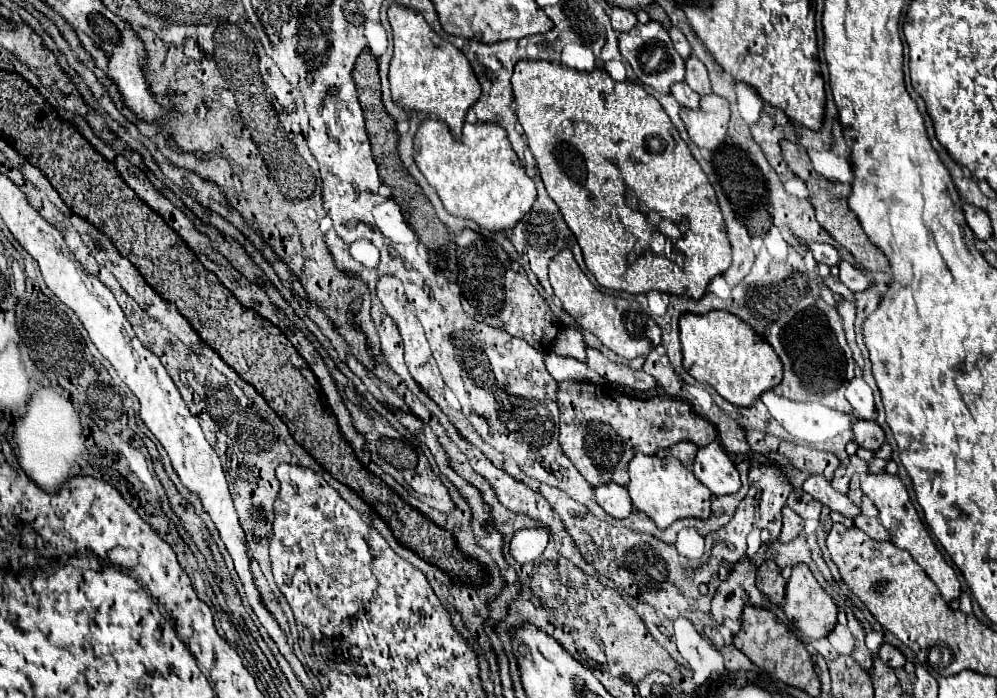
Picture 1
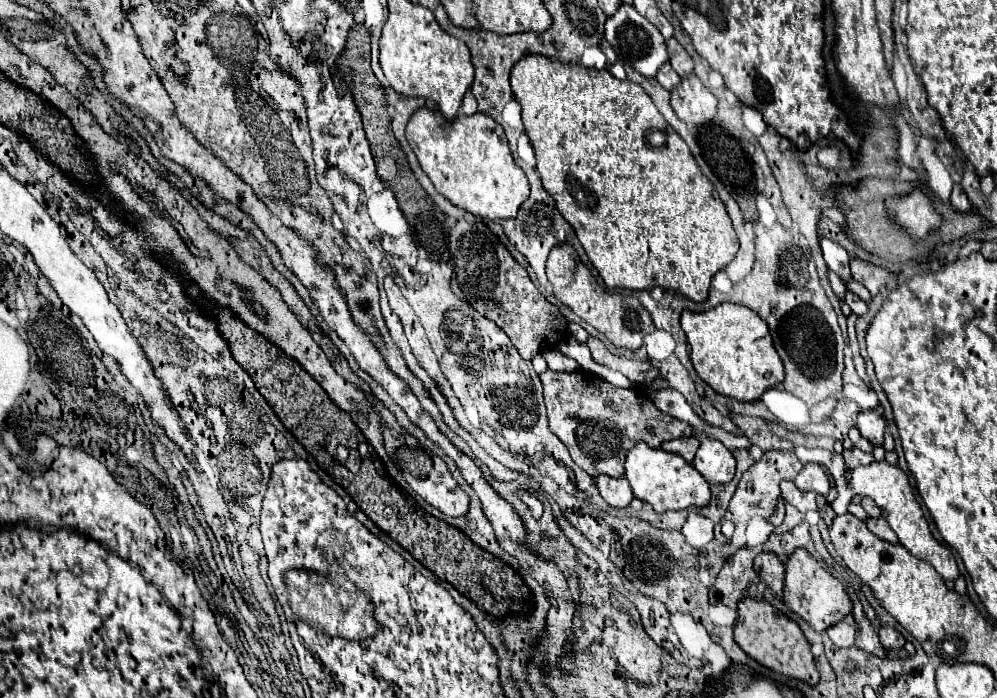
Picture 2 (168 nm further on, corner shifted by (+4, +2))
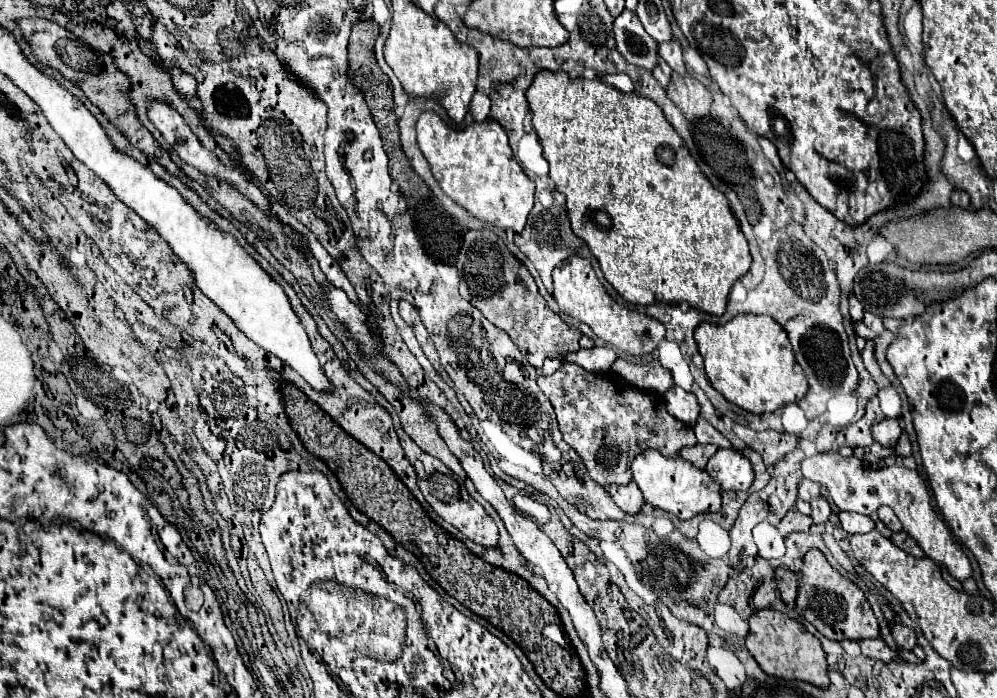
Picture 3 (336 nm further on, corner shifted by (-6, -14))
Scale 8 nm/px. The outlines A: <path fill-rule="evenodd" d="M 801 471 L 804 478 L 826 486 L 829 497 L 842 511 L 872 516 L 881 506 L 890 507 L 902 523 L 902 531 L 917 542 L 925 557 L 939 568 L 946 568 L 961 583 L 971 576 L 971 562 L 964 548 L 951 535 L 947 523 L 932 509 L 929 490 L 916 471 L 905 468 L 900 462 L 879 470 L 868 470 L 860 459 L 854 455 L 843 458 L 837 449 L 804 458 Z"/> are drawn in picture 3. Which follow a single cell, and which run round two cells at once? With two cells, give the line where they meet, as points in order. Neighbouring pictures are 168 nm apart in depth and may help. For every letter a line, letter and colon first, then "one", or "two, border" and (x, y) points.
A: one

